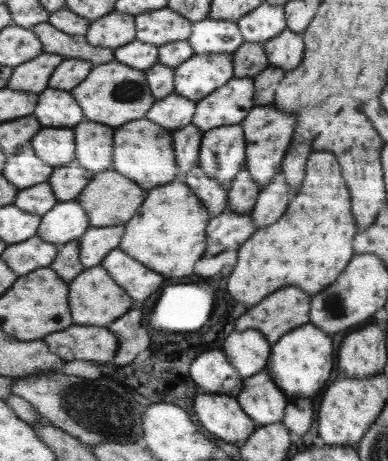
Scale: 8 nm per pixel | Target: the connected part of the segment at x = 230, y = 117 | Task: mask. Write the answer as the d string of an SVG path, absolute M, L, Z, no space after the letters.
M232 78L196 103L191 124L202 133L241 124L254 106L254 78Z

